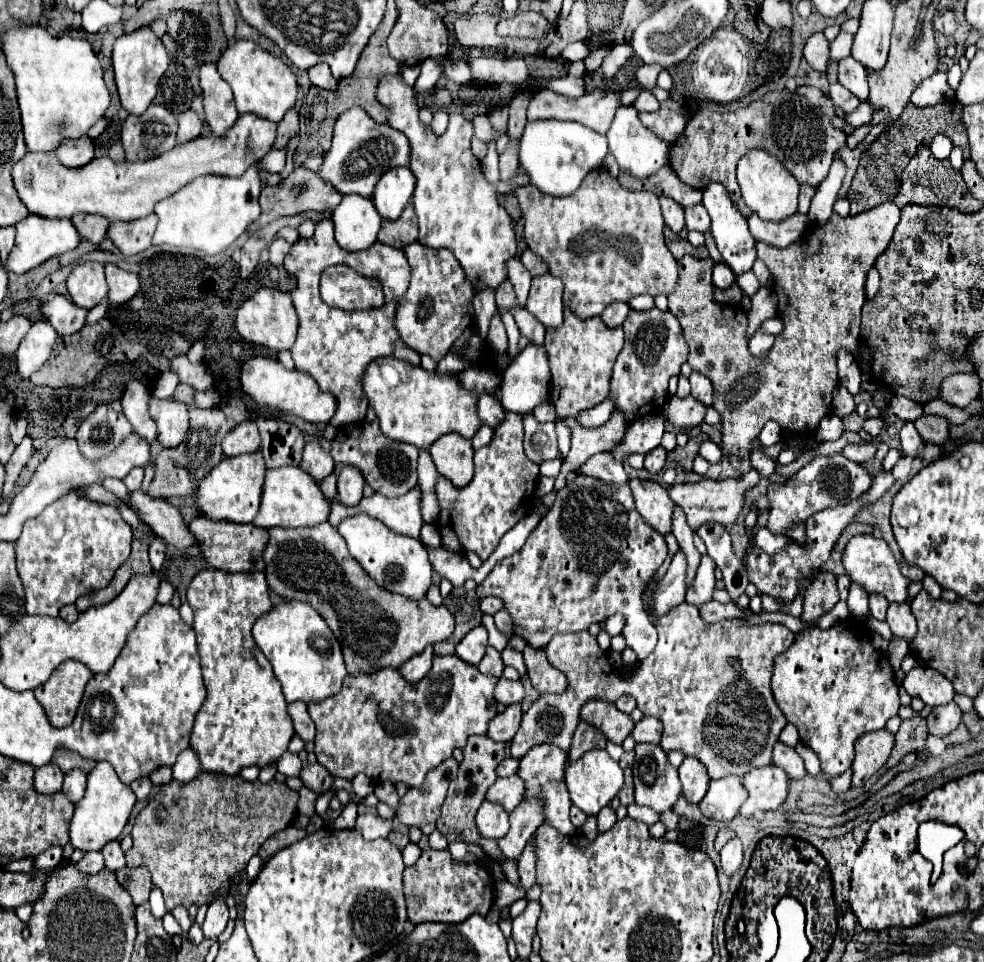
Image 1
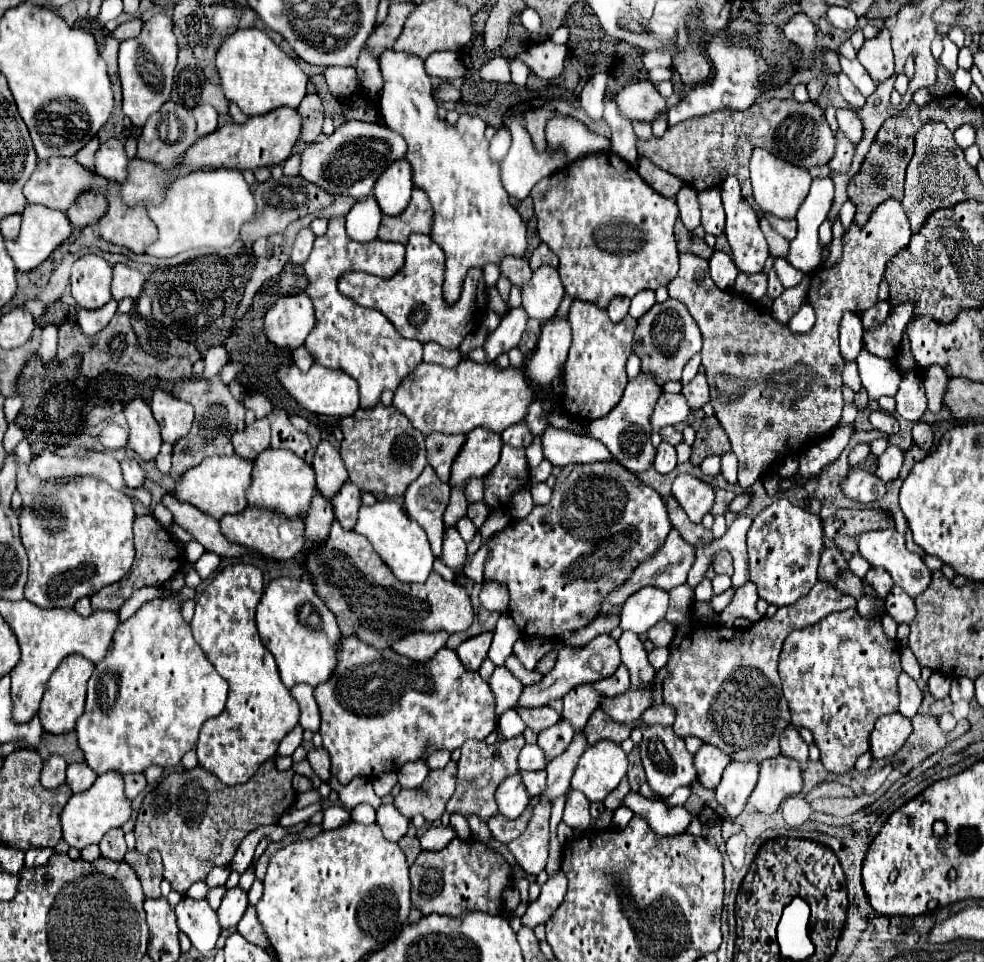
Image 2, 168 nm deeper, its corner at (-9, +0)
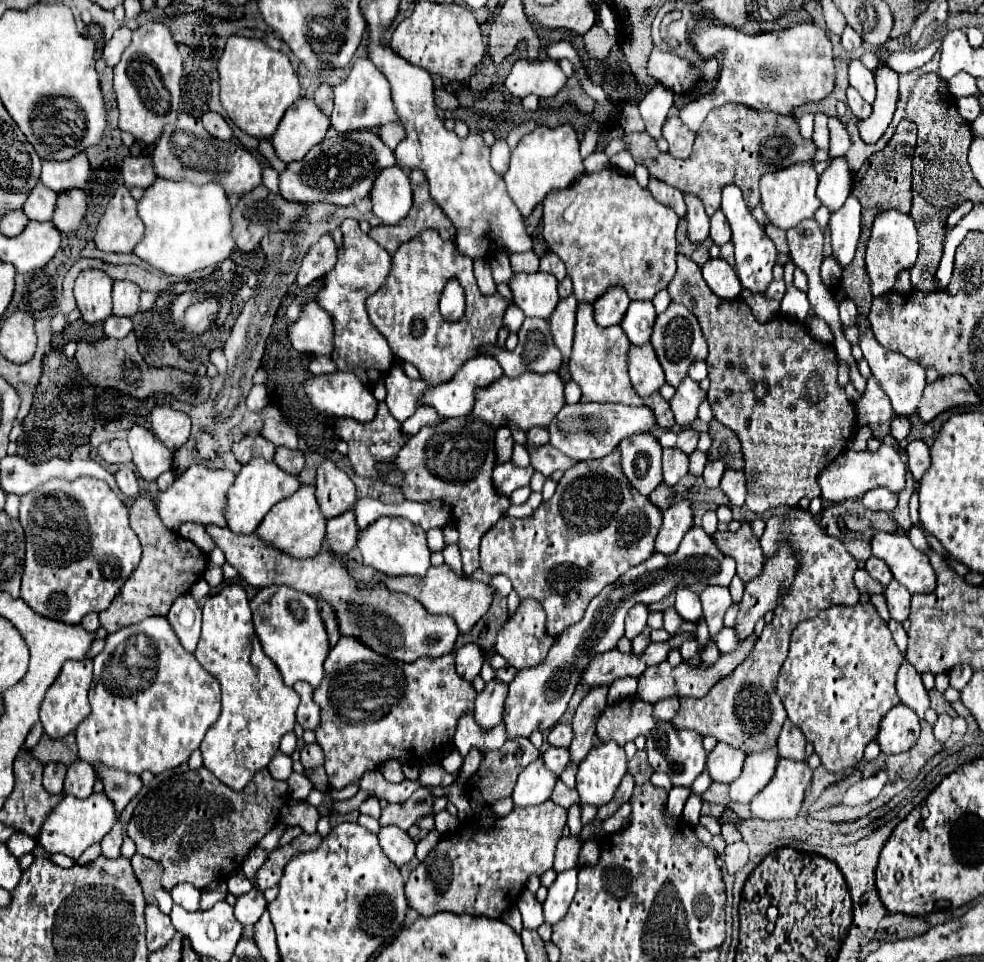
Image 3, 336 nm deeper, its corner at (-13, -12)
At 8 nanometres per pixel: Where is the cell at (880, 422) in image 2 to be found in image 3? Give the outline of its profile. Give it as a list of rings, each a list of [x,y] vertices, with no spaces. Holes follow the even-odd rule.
[[[894,416],[894,420],[892,420],[892,430],[890,430],[890,434],[900,442],[900,440],[904,440],[906,436],[908,436],[908,432],[910,432],[910,422],[908,422],[908,418],[898,418],[898,416]]]

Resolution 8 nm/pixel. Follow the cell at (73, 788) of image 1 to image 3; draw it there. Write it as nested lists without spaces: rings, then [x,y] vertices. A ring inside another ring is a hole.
[[[78,760],[72,766],[68,766],[66,780],[64,780],[64,792],[72,794],[76,798],[88,798],[94,792],[94,770],[90,764]]]

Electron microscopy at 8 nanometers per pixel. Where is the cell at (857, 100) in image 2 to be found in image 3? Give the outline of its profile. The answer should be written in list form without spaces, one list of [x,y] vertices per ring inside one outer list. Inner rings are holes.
[[[848,88],[848,100],[846,102],[848,102],[848,108],[852,110],[852,114],[858,116],[860,120],[864,120],[864,118],[868,118],[872,114],[872,106],[866,104],[862,100],[862,96],[854,88]]]

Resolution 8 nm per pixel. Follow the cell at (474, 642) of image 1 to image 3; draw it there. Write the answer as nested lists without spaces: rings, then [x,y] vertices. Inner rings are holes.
[[[466,644],[460,650],[456,650],[456,672],[472,682],[482,668],[484,662],[484,650],[478,644]]]

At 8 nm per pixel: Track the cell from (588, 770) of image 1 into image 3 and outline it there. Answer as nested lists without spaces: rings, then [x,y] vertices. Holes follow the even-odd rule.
[[[612,742],[598,744],[590,750],[576,774],[576,790],[580,802],[598,808],[608,804],[614,798],[626,772],[628,768],[624,750]]]

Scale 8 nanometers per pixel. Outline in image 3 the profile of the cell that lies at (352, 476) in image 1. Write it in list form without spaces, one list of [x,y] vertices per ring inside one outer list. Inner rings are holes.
[[[348,510],[348,512],[334,516],[326,522],[324,542],[338,556],[346,556],[356,546],[356,534],[358,534],[356,516],[354,516],[352,510]]]

